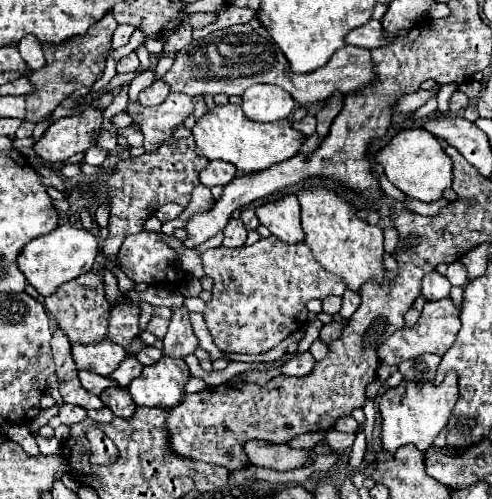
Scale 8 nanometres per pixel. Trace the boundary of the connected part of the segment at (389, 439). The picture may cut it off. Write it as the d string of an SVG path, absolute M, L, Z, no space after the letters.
M449 371L441 385L435 385L431 381L409 381L403 379L397 387L391 387L383 393L379 411L383 417L383 431L381 431L381 447L389 453L395 453L401 445L417 445L419 451L427 451L439 431L447 425L453 405L457 403L459 389L457 389L457 375L455 371Z

